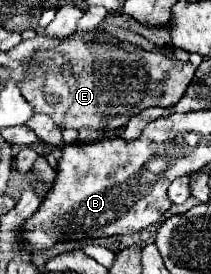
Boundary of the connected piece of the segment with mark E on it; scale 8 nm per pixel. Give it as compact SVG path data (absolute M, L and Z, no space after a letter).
M95 29L91 33L73 33L57 49L37 51L33 55L33 59L39 63L43 63L43 57L55 57L55 61L67 61L67 57L71 57L71 61L75 61L75 65L87 65L85 71L81 71L77 75L61 77L59 73L43 73L43 75L35 75L35 77L23 81L23 85L19 85L25 101L33 107L35 113L49 115L55 121L55 125L61 129L77 129L77 131L79 129L113 131L113 129L125 127L133 115L145 111L149 107L171 109L183 97L185 89L189 87L189 83L195 75L195 67L191 63L167 59L165 55L159 55L159 53L147 53L141 47L135 47L127 41L119 41L113 35L103 33L99 29Z

